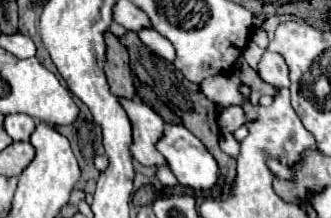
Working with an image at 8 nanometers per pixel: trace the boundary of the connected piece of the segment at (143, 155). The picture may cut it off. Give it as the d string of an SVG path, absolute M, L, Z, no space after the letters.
M138 97L134 99L120 99L130 123L132 123L132 143L130 151L132 157L142 165L166 165L166 159L158 153L156 141L164 131L164 121L158 113L154 113L144 101Z

